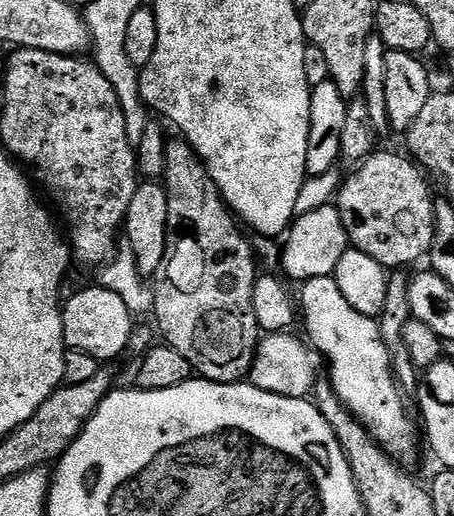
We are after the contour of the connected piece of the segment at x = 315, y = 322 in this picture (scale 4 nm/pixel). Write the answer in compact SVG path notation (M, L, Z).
M334 276L332 277L320 277L319 279L311 279L310 281L304 282L300 286L301 289L301 301L299 297L299 313L305 316L305 333L309 336L307 338L308 344L312 346L314 350L323 358L324 364L325 361L329 364L329 376L327 376L327 381L330 383L334 389L334 391L338 395L338 399L342 401L345 408L349 410L350 413L353 414L357 418L361 424L364 425L366 431L369 432L370 436L377 441L377 444L380 445L381 449L390 455L390 457L396 459L398 462L406 463L405 461L409 461L413 457L413 452L417 449L417 433L419 437L419 429L413 426L413 421L409 418L409 413L405 410L405 405L401 402L401 397L397 394L397 389L399 390L399 382L397 378L394 377L393 369L389 364L389 355L387 351L387 347L384 345L384 341L380 335L380 327L378 322L374 320L372 317L367 317L359 312L355 311L353 307L351 307L350 303L348 303L347 299L343 297L342 291L339 289L336 283L336 279Z

